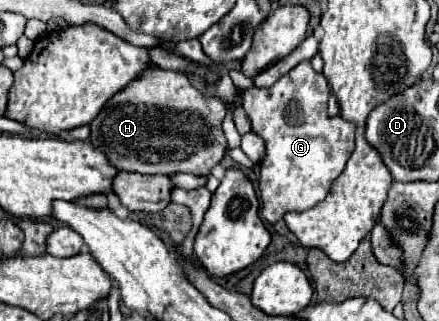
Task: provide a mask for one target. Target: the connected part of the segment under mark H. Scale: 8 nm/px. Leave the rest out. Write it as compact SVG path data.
M149 66L149 70L141 74L141 78L135 78L133 82L129 82L129 86L125 86L125 90L109 98L101 114L97 114L97 118L89 124L91 128L89 142L95 148L99 148L113 166L125 172L139 172L139 174L189 172L197 176L207 176L209 170L215 164L219 164L227 148L227 140L221 130L225 114L227 114L225 104L219 98L211 98L199 92L185 74Z

